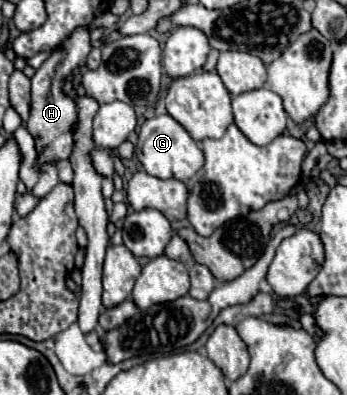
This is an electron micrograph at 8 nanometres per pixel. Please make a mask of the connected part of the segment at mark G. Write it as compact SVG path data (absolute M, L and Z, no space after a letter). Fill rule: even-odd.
M155 115L147 119L139 131L139 141L135 147L135 155L141 161L143 169L155 177L163 179L191 179L203 167L203 151L199 143L177 123L171 115Z

